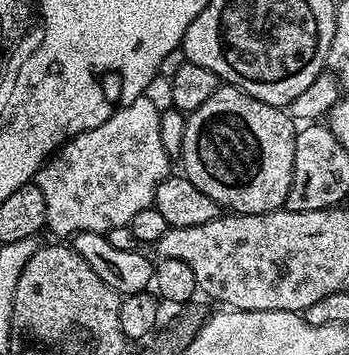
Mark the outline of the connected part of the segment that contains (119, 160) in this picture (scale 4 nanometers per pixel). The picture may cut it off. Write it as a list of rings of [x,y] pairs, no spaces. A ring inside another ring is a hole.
[[[149,96],[140,97],[131,103],[114,109],[113,114],[99,127],[83,131],[65,142],[37,172],[35,183],[43,191],[43,200],[47,203],[48,232],[53,232],[57,239],[72,238],[74,233],[91,231],[109,234],[115,227],[130,226],[139,211],[153,205],[153,196],[159,183],[170,176],[171,156],[164,150],[160,138],[161,110],[151,103]]]

